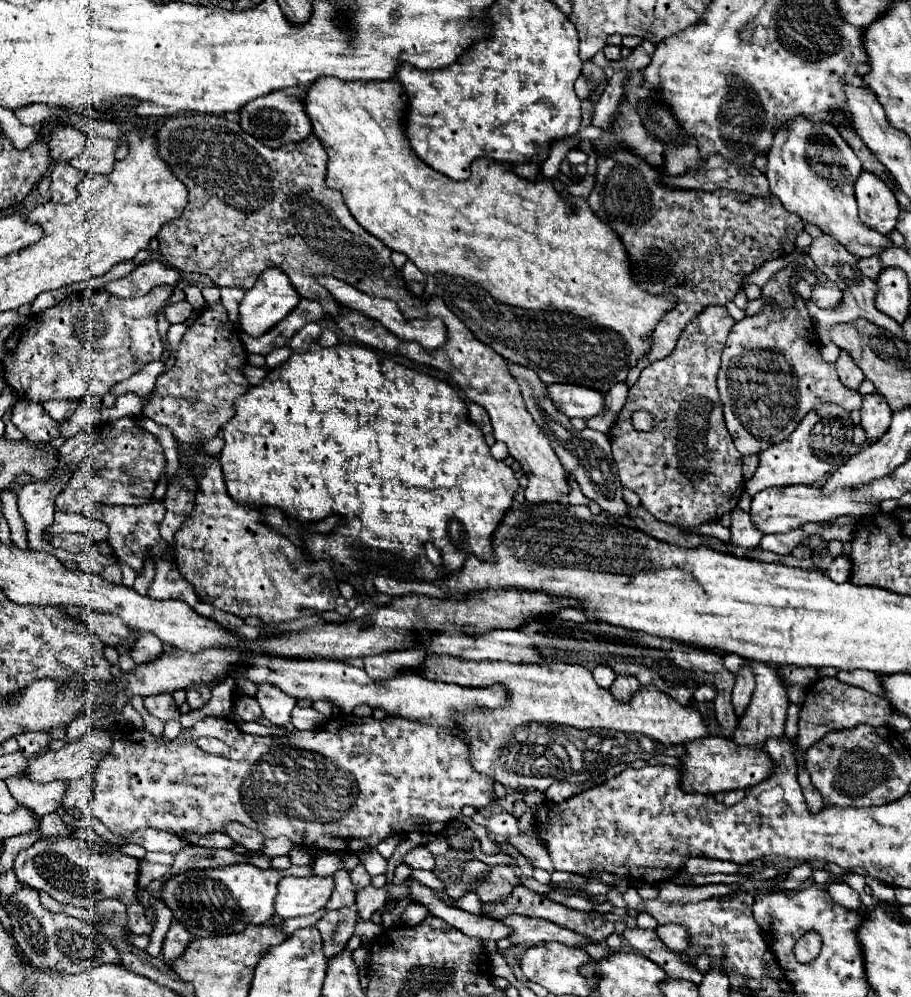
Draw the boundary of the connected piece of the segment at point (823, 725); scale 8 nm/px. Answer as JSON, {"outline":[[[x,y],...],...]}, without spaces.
{"outline":[[[821,678],[807,692],[807,698],[801,706],[797,746],[803,752],[831,730],[845,730],[845,728],[855,728],[855,726],[861,726],[861,724],[869,724],[873,728],[887,726],[889,716],[891,716],[889,702],[883,700],[881,696],[869,694],[869,692],[865,692],[861,688],[855,688],[855,686],[841,684],[837,678]]]}

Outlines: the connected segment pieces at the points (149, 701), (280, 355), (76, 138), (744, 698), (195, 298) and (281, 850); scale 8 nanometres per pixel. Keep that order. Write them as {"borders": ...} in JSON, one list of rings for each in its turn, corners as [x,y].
{"borders":[[[[171,694],[147,696],[147,698],[145,698],[145,710],[147,710],[151,716],[155,716],[155,718],[159,718],[159,720],[163,720],[163,722],[179,720],[179,716],[181,716],[181,712],[179,712],[179,708],[175,706]]],[[[289,346],[277,348],[277,350],[273,350],[271,354],[265,356],[265,360],[267,360],[265,366],[267,366],[267,368],[277,368],[277,366],[281,366],[289,356],[291,356],[291,354],[289,354]]],[[[63,126],[63,128],[53,128],[45,144],[53,160],[71,160],[81,154],[83,146],[87,144],[87,136],[81,134],[79,130],[73,130],[71,126]]],[[[743,666],[733,688],[733,710],[737,716],[743,716],[743,712],[747,710],[753,690],[755,690],[755,680],[751,676],[751,668]]],[[[185,286],[183,292],[185,292],[185,300],[187,300],[195,310],[201,308],[201,306],[207,306],[205,300],[203,300],[203,296],[201,296],[201,290],[199,290],[197,286]]],[[[273,838],[273,840],[265,840],[263,848],[259,852],[263,852],[265,856],[269,858],[275,858],[275,856],[285,856],[289,850],[293,848],[293,842],[289,838]]]]}

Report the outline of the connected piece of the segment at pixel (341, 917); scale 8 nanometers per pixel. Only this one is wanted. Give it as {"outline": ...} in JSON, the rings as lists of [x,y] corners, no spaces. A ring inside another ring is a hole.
{"outline":[[[357,906],[341,908],[341,910],[327,910],[325,916],[317,922],[317,928],[321,932],[323,940],[323,954],[327,960],[337,956],[349,942],[355,924],[357,924],[359,910]]]}

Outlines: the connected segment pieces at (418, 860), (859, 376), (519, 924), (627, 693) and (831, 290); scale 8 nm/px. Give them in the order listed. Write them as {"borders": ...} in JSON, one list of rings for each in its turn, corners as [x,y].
{"borders":[[[[417,846],[413,850],[409,850],[403,856],[403,864],[407,864],[409,868],[421,868],[421,870],[433,870],[435,860],[431,856],[431,852],[425,846]]],[[[841,352],[837,364],[837,374],[839,374],[839,380],[843,382],[845,388],[849,390],[857,390],[861,386],[861,382],[865,380],[863,372],[857,368],[857,364],[853,364],[853,360],[849,360],[849,356],[845,356],[845,352]]],[[[507,916],[501,920],[503,924],[513,928],[513,934],[509,936],[517,944],[541,944],[541,942],[561,942],[567,946],[585,946],[591,940],[569,930],[569,928],[559,928],[557,924],[541,918],[529,918],[529,916]]],[[[617,676],[615,682],[613,682],[613,686],[611,686],[609,690],[613,692],[615,700],[627,702],[627,700],[631,700],[631,696],[639,690],[639,682],[637,682],[637,678],[633,678],[633,676]]],[[[833,282],[813,284],[811,300],[813,300],[819,308],[835,308],[835,306],[839,306],[839,304],[841,304],[843,294],[841,294],[841,290],[839,290]]]]}

